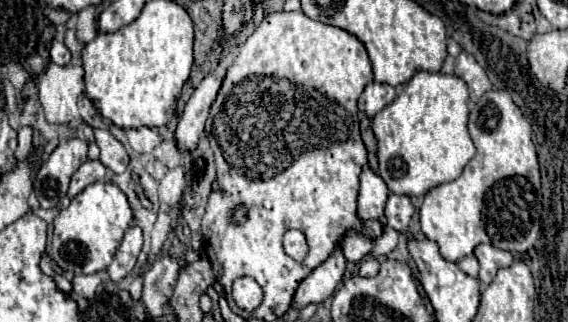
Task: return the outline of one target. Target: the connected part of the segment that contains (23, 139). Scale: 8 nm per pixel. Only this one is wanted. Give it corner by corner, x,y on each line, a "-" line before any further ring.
22,127
18,129
18,149
16,149
16,159
26,159
28,151
32,147
32,129
30,127

